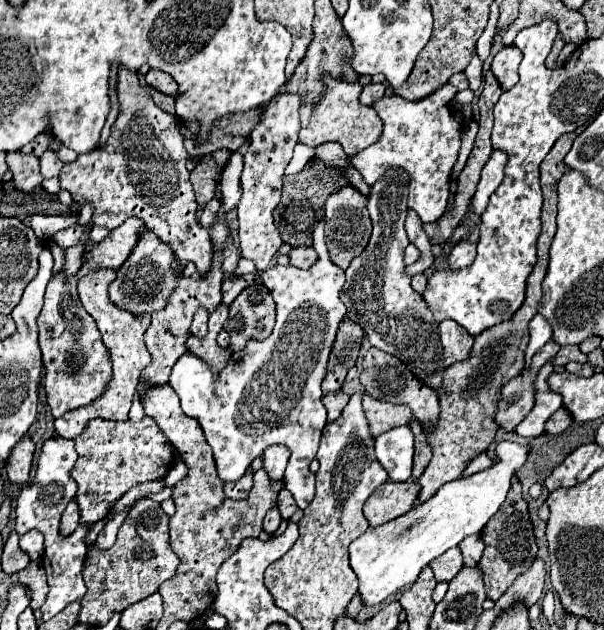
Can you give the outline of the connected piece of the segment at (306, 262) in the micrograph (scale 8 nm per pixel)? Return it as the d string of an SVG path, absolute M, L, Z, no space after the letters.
M294 247L290 253L290 263L298 269L310 269L318 261L314 247Z

